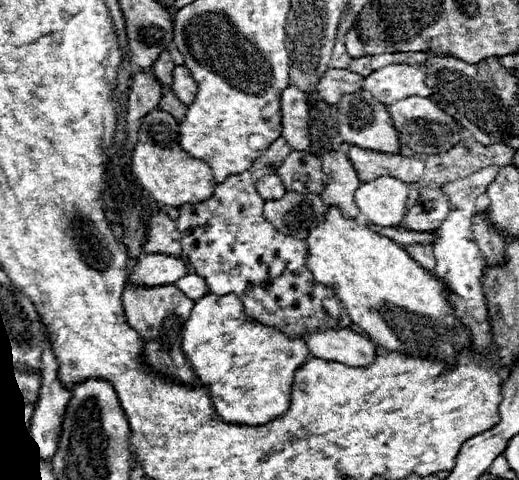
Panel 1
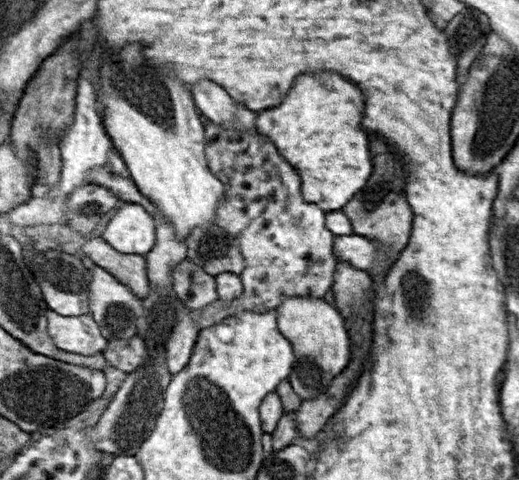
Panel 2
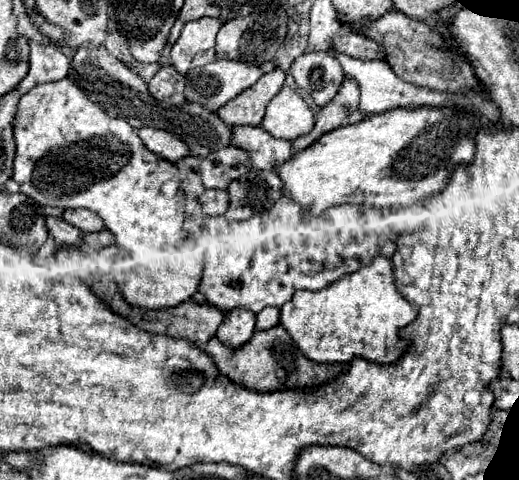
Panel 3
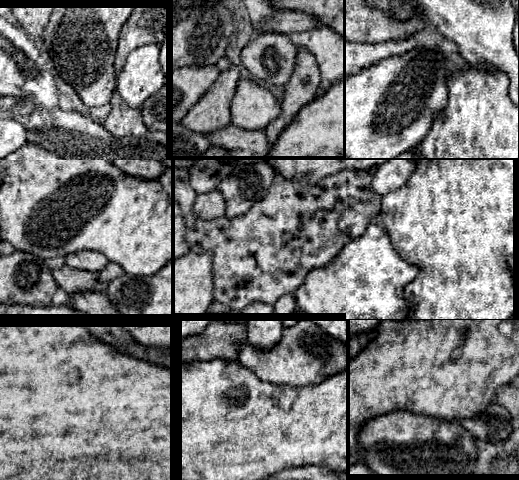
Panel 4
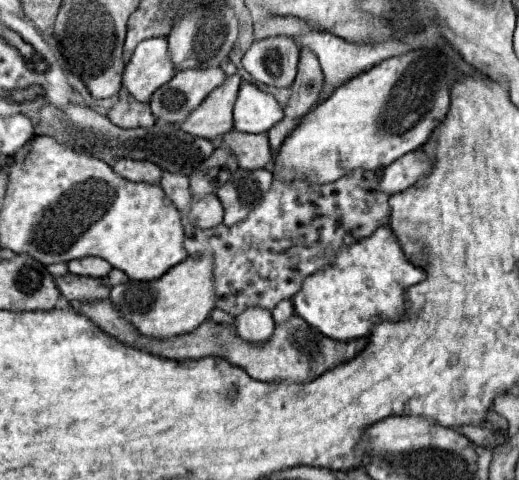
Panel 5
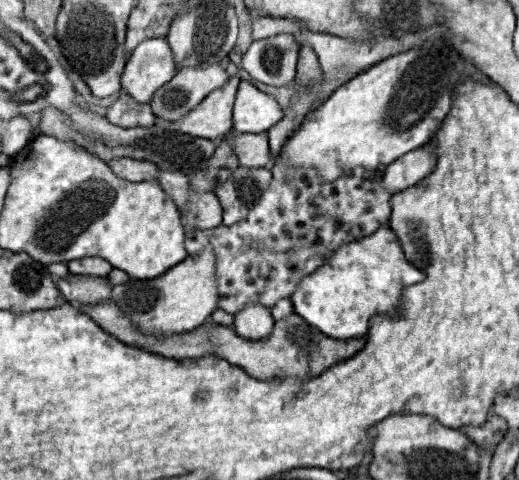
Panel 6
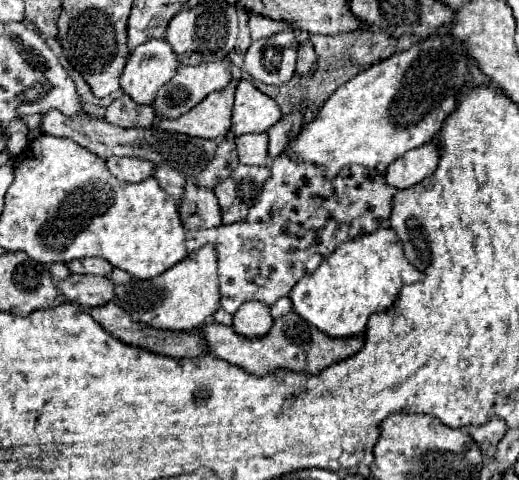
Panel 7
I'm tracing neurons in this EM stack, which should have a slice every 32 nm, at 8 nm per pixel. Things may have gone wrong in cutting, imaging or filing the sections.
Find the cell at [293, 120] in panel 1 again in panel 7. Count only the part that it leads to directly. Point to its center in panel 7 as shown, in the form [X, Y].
[130, 170]

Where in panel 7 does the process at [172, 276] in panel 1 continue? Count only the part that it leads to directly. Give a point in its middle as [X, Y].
[252, 320]

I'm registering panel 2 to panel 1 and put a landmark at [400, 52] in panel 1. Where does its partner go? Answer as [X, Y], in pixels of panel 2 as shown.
[58, 360]

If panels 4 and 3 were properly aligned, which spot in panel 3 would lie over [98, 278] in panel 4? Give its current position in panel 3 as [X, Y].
[89, 240]

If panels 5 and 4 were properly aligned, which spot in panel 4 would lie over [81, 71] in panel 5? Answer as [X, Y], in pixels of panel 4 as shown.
[73, 78]

